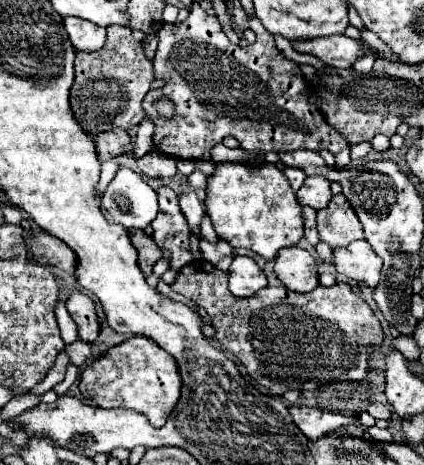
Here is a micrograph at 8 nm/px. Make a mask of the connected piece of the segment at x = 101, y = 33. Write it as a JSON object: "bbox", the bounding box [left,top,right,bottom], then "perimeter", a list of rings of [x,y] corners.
{"bbox":[63,17,107,51],"perimeter":[[[65,17],[63,23],[77,51],[97,51],[103,47],[107,37],[107,31],[103,27],[93,25],[91,21],[85,21],[79,17]]]}

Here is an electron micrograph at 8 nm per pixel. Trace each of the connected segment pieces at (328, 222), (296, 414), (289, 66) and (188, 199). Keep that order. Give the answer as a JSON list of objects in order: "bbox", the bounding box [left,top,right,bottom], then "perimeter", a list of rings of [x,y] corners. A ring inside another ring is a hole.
[{"bbox":[317,193,365,249],"perimeter":[[[343,193],[333,195],[329,205],[317,211],[317,231],[321,241],[329,243],[331,249],[339,249],[343,245],[349,245],[351,241],[365,237],[361,221],[353,213],[349,201],[345,201]]]},{"bbox":[289,407,355,441],"perimeter":[[[289,407],[289,413],[291,413],[295,425],[301,429],[301,433],[309,441],[317,441],[323,435],[331,433],[333,429],[353,423],[355,418],[321,411],[321,409],[315,409],[315,407]]]},{"bbox":[143,5,351,167],"perimeter":[[[193,5],[189,17],[193,19],[187,19],[183,23],[165,23],[157,33],[159,45],[153,57],[153,75],[155,79],[163,79],[165,85],[145,95],[143,109],[145,109],[145,117],[155,125],[153,145],[161,153],[177,159],[199,159],[213,145],[221,143],[225,135],[233,135],[239,141],[239,145],[247,151],[285,153],[295,149],[311,149],[311,151],[327,149],[335,155],[337,167],[347,167],[351,163],[349,143],[345,141],[345,137],[341,137],[341,133],[337,133],[337,129],[331,129],[325,117],[321,117],[317,105],[309,103],[313,93],[299,65],[287,59],[285,55],[281,55],[271,33],[267,41],[263,41],[259,35],[255,43],[247,47],[239,47],[229,41],[219,19],[209,17],[199,5]],[[161,95],[169,97],[175,103],[173,119],[159,119],[159,115],[155,113],[153,101]]]},{"bbox":[179,187,205,231],"perimeter":[[[185,187],[183,193],[179,195],[179,205],[181,205],[181,211],[183,215],[187,217],[189,221],[189,227],[191,231],[197,231],[201,227],[201,221],[205,217],[205,207],[203,203],[197,199],[195,191],[191,187]]]}]

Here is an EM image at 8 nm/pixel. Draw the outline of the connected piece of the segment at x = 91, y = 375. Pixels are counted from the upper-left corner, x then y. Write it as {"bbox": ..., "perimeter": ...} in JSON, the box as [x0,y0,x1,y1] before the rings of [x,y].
{"bbox":[79,337,181,427],"perimeter":[[[131,337],[117,347],[109,349],[95,363],[87,365],[79,389],[91,405],[97,407],[123,407],[143,413],[153,427],[163,427],[169,413],[175,409],[181,395],[181,375],[177,373],[177,361],[155,341],[147,337]]]}

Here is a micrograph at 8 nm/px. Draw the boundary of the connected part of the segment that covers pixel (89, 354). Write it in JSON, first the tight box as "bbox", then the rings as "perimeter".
{"bbox":[65,339,93,367],"perimeter":[[[81,339],[73,341],[71,345],[65,345],[65,353],[69,355],[71,363],[77,365],[77,367],[83,367],[83,365],[87,365],[93,359],[93,347],[91,347],[91,343],[81,341]]]}

